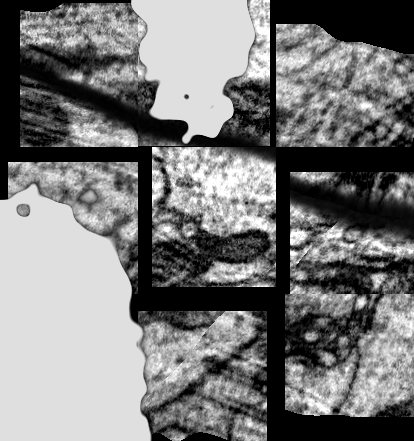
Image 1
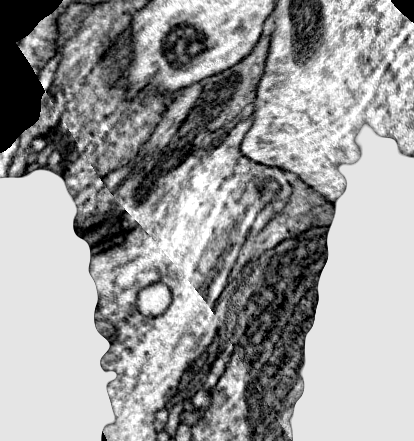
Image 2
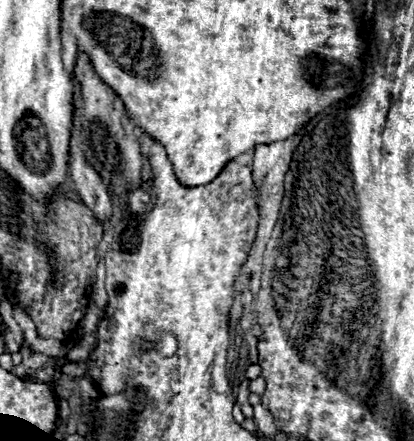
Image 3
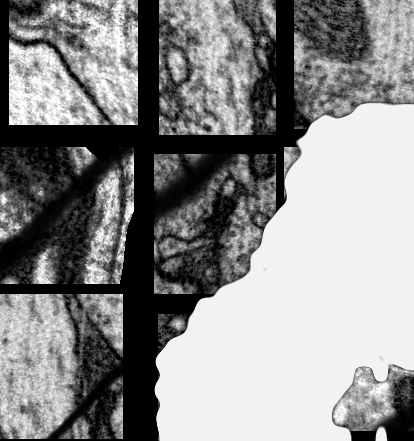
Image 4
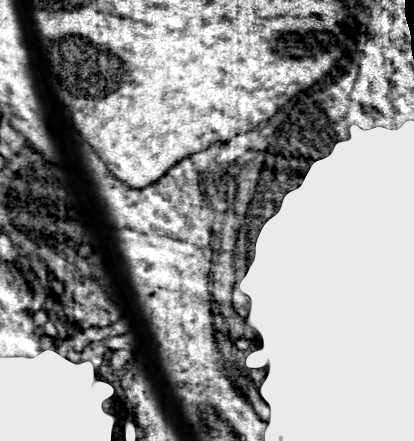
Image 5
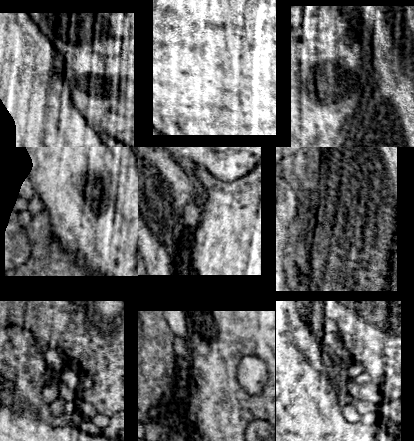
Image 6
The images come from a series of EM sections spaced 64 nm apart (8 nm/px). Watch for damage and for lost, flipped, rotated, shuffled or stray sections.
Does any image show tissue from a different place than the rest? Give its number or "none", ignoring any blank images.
none

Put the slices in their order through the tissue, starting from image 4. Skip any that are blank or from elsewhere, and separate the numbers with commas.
4, 1, 6, 2, 3, 5

